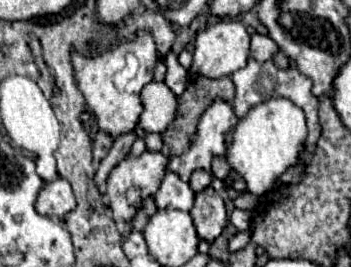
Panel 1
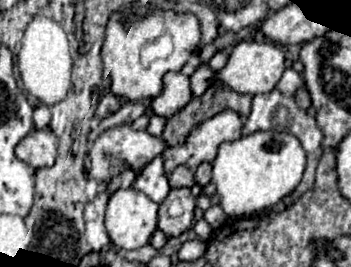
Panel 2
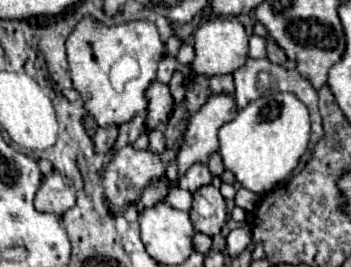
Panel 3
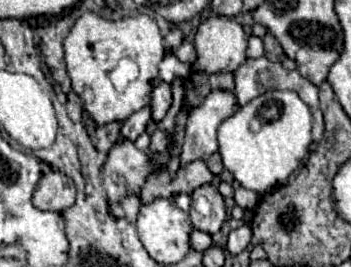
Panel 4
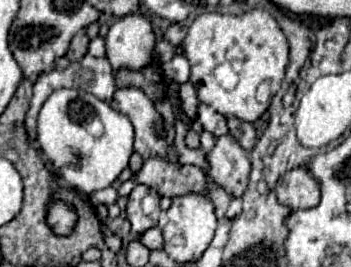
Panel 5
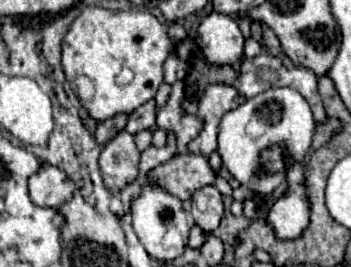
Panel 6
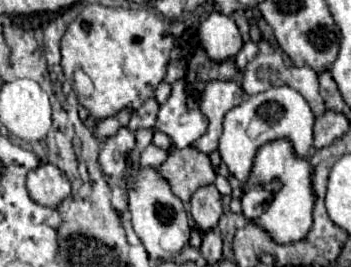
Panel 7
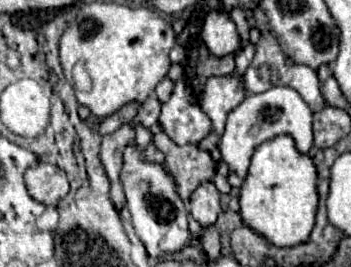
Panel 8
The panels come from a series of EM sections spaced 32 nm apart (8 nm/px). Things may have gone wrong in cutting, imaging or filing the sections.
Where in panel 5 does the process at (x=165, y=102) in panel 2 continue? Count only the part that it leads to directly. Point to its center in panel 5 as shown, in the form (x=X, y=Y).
(x=187, y=95)

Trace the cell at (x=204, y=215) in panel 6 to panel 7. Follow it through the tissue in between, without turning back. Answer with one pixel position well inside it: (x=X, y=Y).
(x=206, y=205)

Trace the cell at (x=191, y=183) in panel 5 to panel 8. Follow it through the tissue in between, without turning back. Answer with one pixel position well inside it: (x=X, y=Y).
(x=191, y=166)

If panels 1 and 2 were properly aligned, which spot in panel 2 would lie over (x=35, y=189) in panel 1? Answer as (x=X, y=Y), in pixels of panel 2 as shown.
(x=22, y=134)

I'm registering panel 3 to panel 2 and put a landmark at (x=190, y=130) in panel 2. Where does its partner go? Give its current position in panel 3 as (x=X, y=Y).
(x=187, y=131)

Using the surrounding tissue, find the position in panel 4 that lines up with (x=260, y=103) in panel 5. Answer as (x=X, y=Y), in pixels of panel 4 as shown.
(x=90, y=103)

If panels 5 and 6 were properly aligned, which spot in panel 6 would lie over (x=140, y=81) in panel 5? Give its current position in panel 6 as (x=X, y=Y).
(x=210, y=81)

